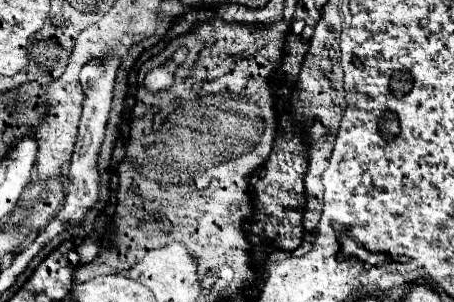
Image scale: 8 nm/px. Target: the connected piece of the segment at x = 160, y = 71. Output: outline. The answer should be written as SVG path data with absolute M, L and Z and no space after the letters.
M183 45L161 67L149 71L149 75L145 77L145 89L149 93L159 93L159 91L171 87L173 79L175 79L175 71L177 71L177 67L181 67L185 63L187 53L189 53L189 49Z

